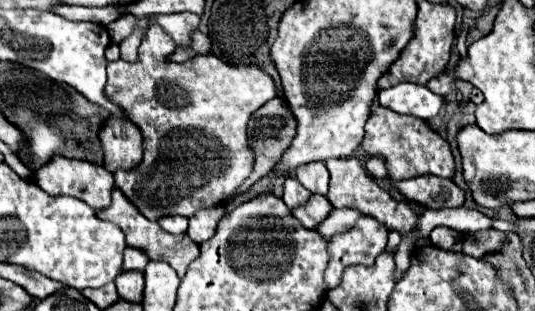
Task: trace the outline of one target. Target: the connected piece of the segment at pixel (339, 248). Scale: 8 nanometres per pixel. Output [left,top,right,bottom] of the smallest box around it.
[324,216,390,292]

